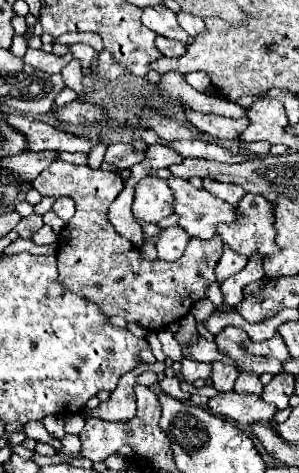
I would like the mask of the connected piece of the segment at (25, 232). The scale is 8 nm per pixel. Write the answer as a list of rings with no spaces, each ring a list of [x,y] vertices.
[[[32,214],[32,216],[28,216],[28,218],[22,218],[18,224],[16,224],[16,234],[18,234],[18,238],[32,238],[32,234],[36,232],[36,230],[40,230],[44,226],[44,222],[42,222],[42,216],[38,216],[38,214]]]

